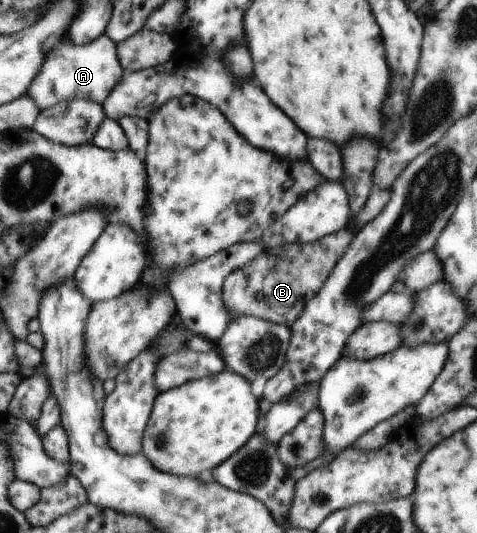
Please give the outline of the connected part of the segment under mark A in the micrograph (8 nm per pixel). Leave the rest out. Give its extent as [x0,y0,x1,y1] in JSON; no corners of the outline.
[26,34,124,111]

